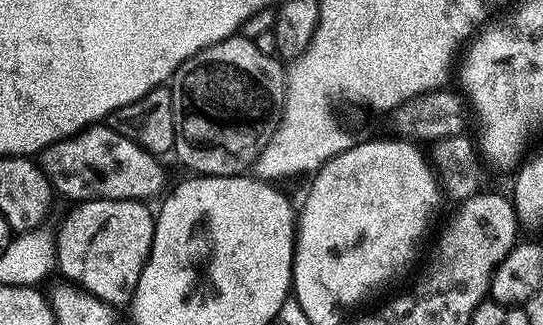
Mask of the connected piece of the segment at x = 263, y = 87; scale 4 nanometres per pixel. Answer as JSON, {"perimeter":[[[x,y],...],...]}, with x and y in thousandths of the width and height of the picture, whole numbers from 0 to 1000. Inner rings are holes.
{"perimeter":[[[435,105],[370,154],[341,188],[311,249],[322,378],[319,480],[346,517],[346,532],[370,542],[446,542],[460,532],[514,397],[521,317],[529,311],[523,200],[506,172],[481,166],[468,120],[448,108]]]}

